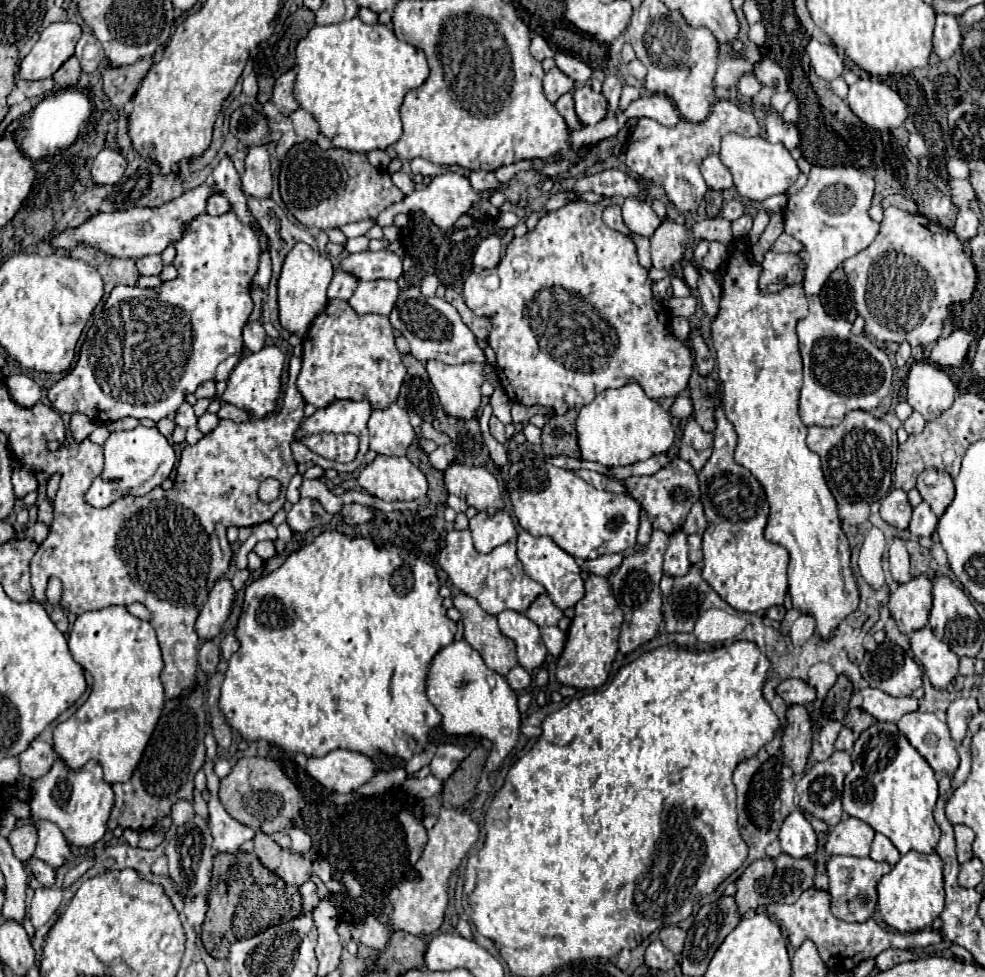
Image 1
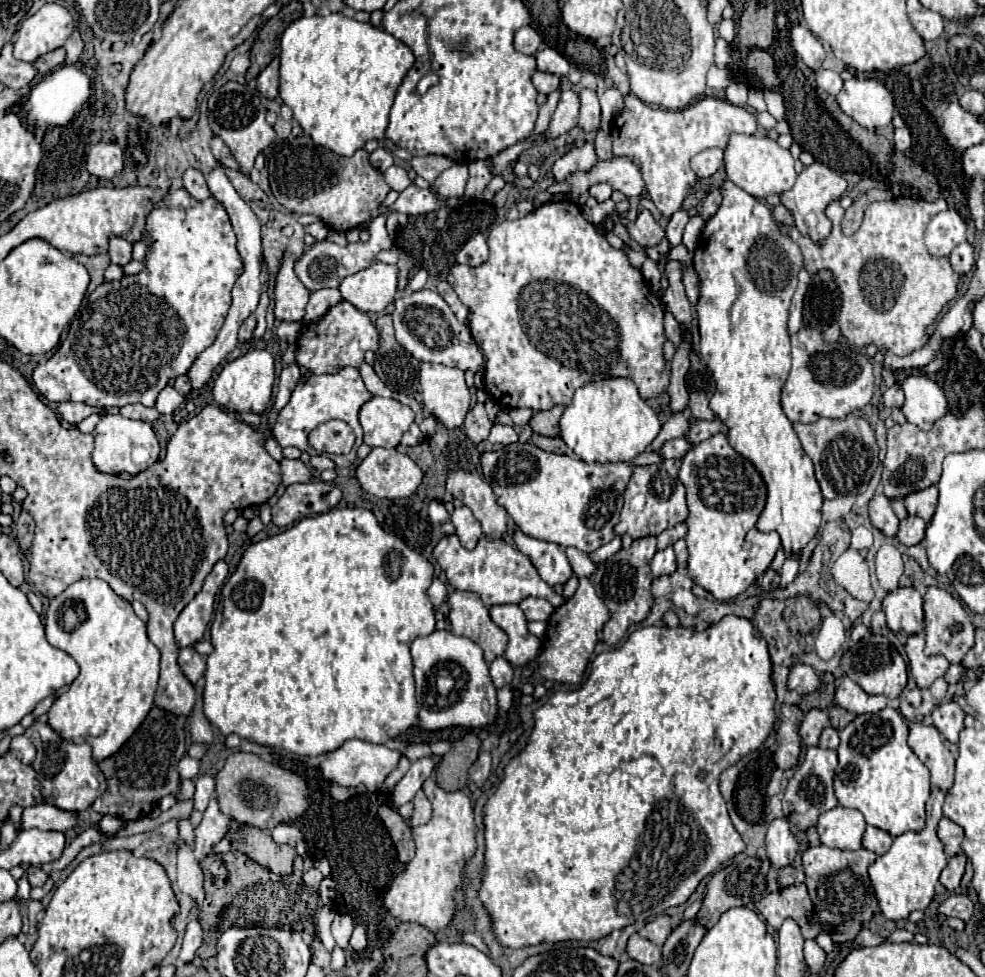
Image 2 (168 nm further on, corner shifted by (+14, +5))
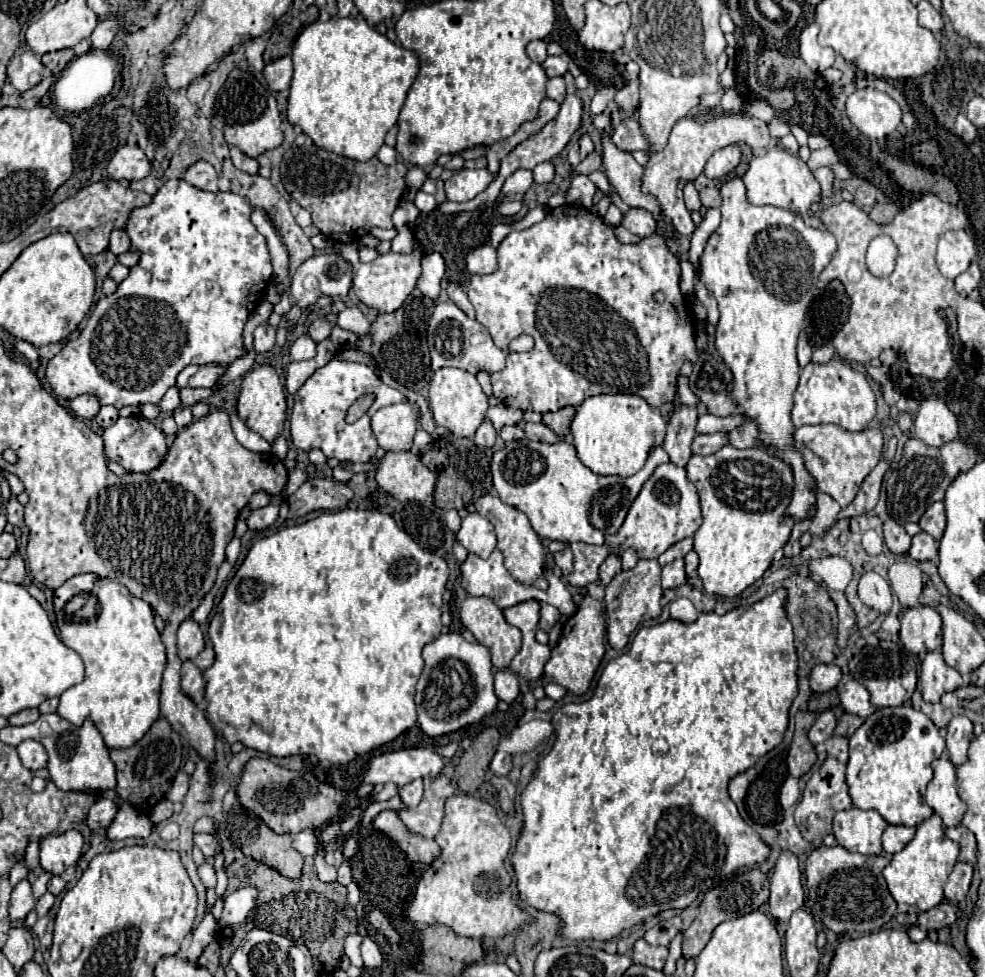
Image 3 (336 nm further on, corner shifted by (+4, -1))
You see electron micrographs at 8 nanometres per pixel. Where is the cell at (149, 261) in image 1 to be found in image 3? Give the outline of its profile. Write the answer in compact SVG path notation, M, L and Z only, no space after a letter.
M112 230L108 250L112 250L116 256L122 254L122 252L128 252L128 250L130 250L130 240L128 240L126 230Z

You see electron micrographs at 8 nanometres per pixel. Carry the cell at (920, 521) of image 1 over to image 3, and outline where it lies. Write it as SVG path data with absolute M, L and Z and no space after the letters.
M918 532L912 538L912 546L910 546L910 558L918 560L918 562L926 562L926 560L936 560L938 556L938 542L928 536L926 532Z

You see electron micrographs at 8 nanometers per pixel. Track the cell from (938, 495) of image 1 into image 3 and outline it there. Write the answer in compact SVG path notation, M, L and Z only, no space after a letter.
M934 502L926 512L924 516L920 518L920 528L924 532L928 532L934 540L940 540L942 534L944 534L944 528L946 528L946 512L944 512L944 502Z

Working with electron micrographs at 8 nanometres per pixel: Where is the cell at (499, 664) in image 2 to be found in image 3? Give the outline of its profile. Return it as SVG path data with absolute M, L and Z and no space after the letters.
M500 670L496 672L494 676L494 692L500 700L504 702L514 702L514 698L520 694L520 688L518 688L518 676L510 670Z

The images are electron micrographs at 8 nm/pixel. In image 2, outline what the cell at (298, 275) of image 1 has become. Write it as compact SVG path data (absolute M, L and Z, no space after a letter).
M286 250L284 258L280 262L280 270L276 276L276 288L274 288L274 316L280 322L302 322L306 314L306 304L310 290L300 282L300 278L294 272L294 266L300 258Z

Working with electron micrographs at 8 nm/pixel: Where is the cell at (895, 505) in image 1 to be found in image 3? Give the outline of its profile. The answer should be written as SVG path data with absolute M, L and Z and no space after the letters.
M892 518L884 522L884 540L892 554L908 554L912 538L906 534L904 526L896 524Z

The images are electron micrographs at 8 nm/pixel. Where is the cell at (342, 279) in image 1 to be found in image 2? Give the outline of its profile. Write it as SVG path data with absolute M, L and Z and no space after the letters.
M322 288L322 290L314 290L310 294L310 302L306 306L306 318L304 322L316 322L318 318L322 318L322 314L326 314L326 310L330 306L334 306L334 302L340 302L340 290L338 288Z

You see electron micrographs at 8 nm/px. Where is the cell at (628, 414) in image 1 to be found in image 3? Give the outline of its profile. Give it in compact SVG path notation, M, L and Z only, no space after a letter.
M634 394L590 396L576 408L576 416L572 420L572 438L578 458L594 474L636 474L644 466L650 450L662 446L664 436L666 420L660 410Z

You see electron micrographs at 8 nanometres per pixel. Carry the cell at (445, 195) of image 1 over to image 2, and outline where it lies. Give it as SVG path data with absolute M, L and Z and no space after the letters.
M454 164L452 168L444 170L432 184L432 190L442 198L456 198L464 194L464 186L468 180L468 166Z

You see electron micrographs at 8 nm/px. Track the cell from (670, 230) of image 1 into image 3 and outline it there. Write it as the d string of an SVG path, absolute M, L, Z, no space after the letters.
M630 208L622 218L622 226L626 230L630 230L632 234L644 238L644 236L650 236L656 230L656 220L644 208Z

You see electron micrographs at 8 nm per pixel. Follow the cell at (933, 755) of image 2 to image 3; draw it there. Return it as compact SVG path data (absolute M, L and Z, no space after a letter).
M946 756L936 760L934 764L934 778L926 788L926 802L934 810L934 814L942 818L942 824L946 828L958 826L962 822L966 808L958 796L956 768Z

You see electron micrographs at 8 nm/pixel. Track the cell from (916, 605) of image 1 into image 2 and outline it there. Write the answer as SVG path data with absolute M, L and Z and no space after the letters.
M900 586L898 590L892 590L884 596L882 610L886 614L888 628L894 634L920 634L922 632L922 596L912 586Z

